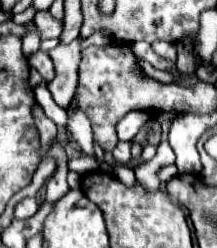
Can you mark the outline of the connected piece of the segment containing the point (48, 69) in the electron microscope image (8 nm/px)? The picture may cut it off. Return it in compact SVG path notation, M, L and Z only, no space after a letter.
M42 50L34 52L34 54L30 54L26 58L26 62L28 62L28 66L36 68L46 82L50 82L54 78L54 66L52 66L52 60L50 60L50 56L46 52L42 52Z

